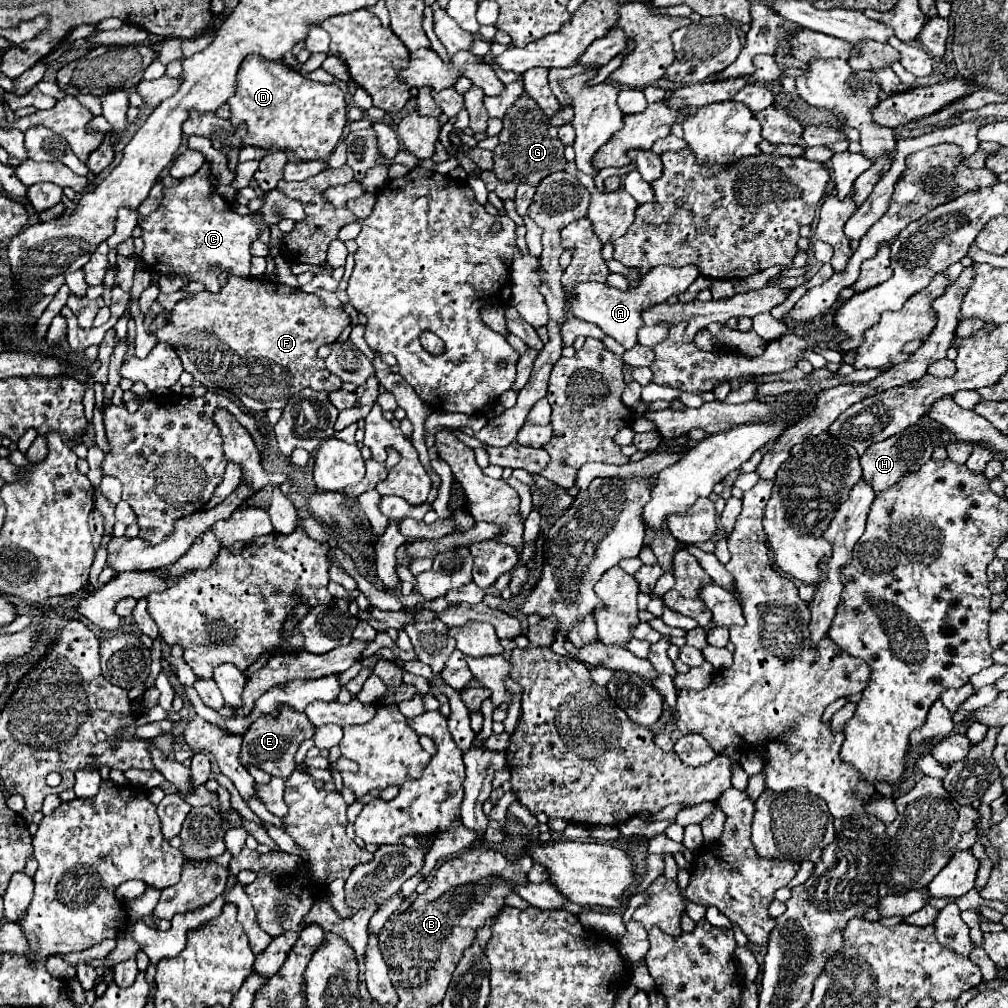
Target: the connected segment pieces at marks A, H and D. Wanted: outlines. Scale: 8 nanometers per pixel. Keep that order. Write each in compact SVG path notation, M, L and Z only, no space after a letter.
M660 265L660 267L652 267L642 277L638 287L626 289L626 291L618 291L618 289L614 289L610 285L602 285L602 283L580 283L574 291L574 299L568 299L566 311L578 319L596 323L608 337L614 337L624 349L632 349L638 343L636 333L644 325L642 313L646 309L650 309L652 305L666 301L668 297L684 293L698 276L699 270L692 265L686 265L686 267Z
M922 417L914 427L908 427L902 433L896 433L880 443L870 445L864 455L860 457L860 465L862 465L862 479L874 489L874 495L880 495L882 491L894 487L904 475L914 473L916 469L920 469L932 455L932 419L930 417Z
M248 55L236 75L236 93L228 101L232 109L232 123L246 123L248 125L248 137L244 145L262 147L268 151L284 151L292 159L298 161L314 161L314 159L326 159L334 147L338 145L342 131L348 123L348 103L344 97L344 91L338 85L322 85L316 83L298 71L282 65L280 61L266 61L260 55Z

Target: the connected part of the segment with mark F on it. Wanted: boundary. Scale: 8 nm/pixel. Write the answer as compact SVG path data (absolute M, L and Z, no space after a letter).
M230 277L226 287L218 293L206 289L178 301L170 311L166 325L156 329L154 335L174 347L184 369L194 375L196 383L226 389L252 411L268 411L284 409L288 399L306 387L316 391L340 389L342 381L326 369L326 363L316 355L316 349L324 343L332 343L348 325L350 317L344 309L322 307L314 293L304 293L302 289L292 289L278 281Z

